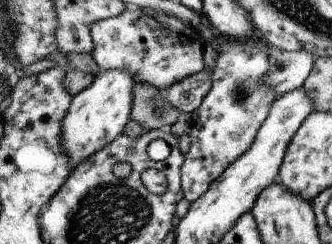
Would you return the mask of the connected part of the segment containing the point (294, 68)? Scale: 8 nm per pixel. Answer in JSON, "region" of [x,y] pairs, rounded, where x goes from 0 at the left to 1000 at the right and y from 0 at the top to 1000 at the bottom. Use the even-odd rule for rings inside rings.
{"region":[[[819,193],[810,209],[807,250],[819,270],[813,270],[813,287],[807,287],[801,320],[795,320],[795,336],[807,344],[801,361],[819,352],[819,369],[831,377],[831,402],[849,402],[855,385],[910,357],[916,328],[928,320],[934,287],[940,287],[940,270],[946,270],[952,234],[934,213],[852,209],[831,193]]]}

